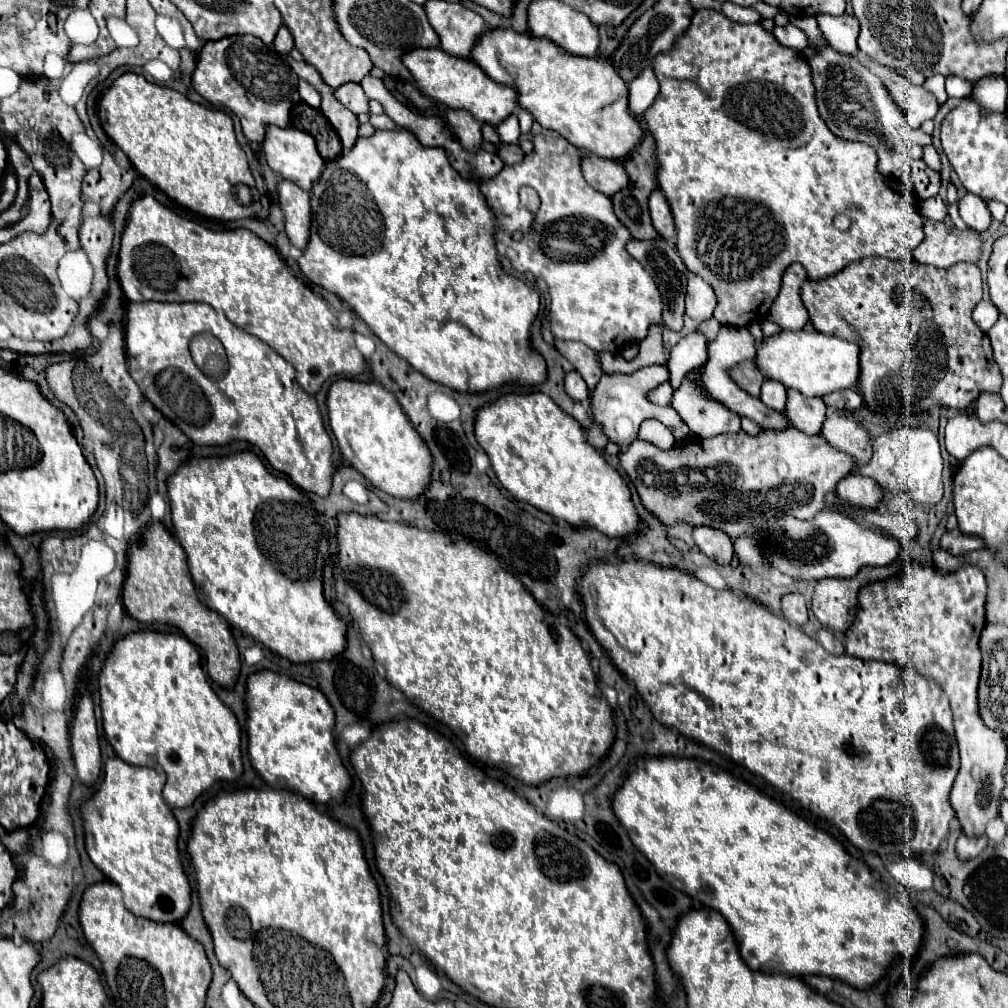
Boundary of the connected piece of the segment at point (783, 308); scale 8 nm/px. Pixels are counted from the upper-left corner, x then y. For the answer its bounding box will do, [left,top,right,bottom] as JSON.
[769,263,809,331]

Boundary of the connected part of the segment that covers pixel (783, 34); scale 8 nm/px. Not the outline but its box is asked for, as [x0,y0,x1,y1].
[773,25,807,51]

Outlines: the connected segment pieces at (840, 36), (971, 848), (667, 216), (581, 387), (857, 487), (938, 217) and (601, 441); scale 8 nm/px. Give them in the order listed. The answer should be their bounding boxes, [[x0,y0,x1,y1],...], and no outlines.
[[817,15,859,55],[955,835,987,861],[649,189,675,239],[565,371,589,401],[839,475,883,507],[919,195,947,221],[587,425,607,451]]

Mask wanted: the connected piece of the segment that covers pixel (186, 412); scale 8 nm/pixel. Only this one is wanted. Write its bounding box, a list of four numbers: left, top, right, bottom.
[125,303,333,497]

